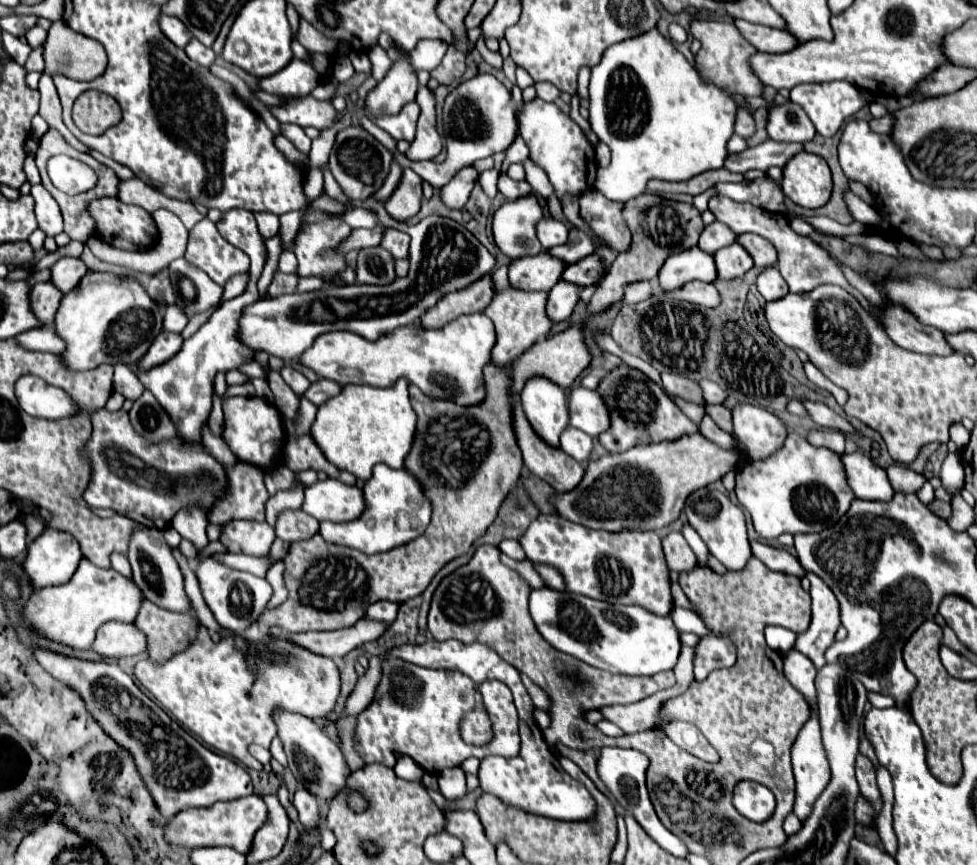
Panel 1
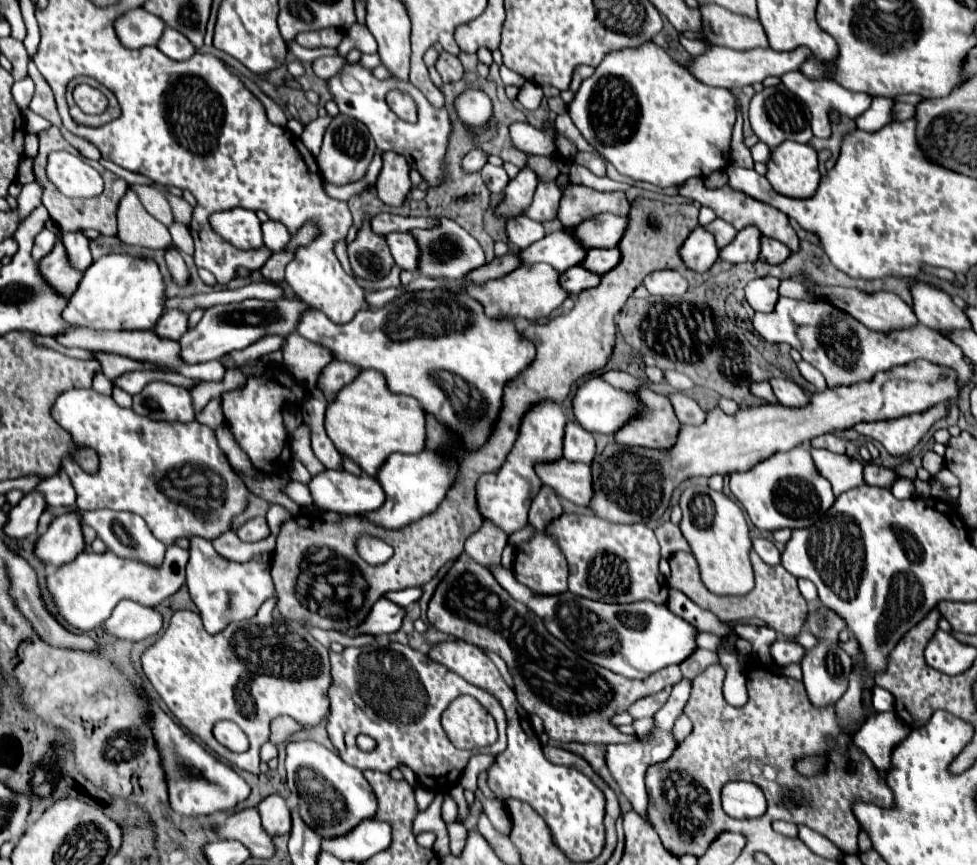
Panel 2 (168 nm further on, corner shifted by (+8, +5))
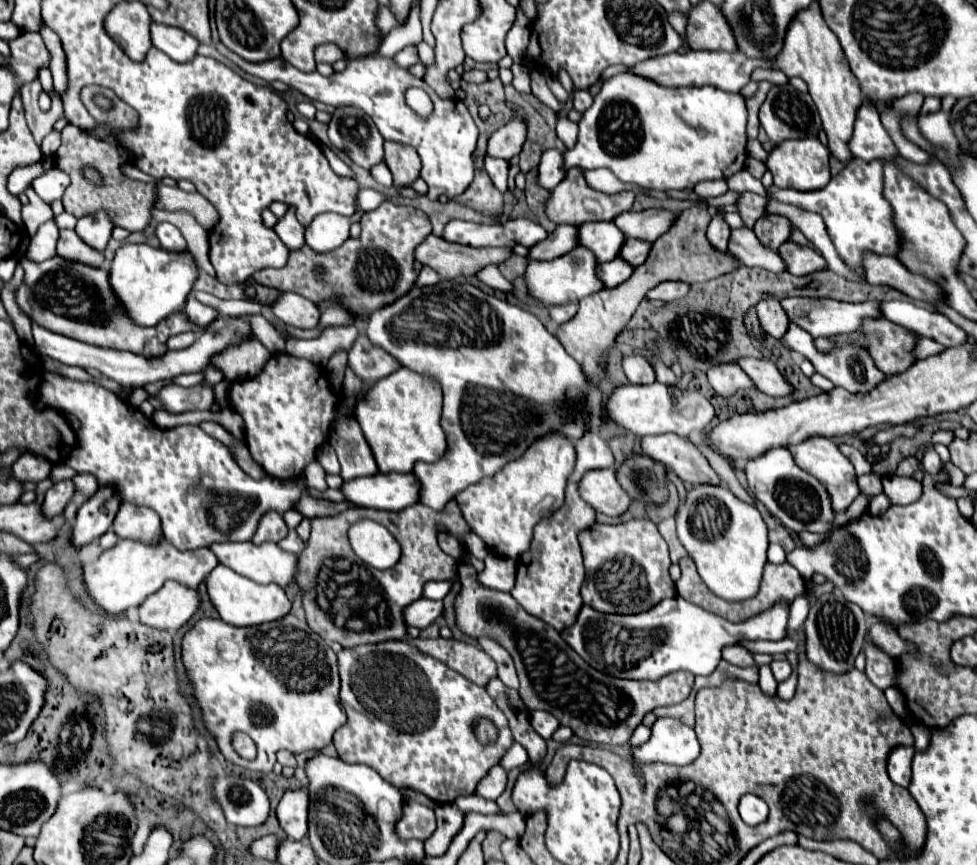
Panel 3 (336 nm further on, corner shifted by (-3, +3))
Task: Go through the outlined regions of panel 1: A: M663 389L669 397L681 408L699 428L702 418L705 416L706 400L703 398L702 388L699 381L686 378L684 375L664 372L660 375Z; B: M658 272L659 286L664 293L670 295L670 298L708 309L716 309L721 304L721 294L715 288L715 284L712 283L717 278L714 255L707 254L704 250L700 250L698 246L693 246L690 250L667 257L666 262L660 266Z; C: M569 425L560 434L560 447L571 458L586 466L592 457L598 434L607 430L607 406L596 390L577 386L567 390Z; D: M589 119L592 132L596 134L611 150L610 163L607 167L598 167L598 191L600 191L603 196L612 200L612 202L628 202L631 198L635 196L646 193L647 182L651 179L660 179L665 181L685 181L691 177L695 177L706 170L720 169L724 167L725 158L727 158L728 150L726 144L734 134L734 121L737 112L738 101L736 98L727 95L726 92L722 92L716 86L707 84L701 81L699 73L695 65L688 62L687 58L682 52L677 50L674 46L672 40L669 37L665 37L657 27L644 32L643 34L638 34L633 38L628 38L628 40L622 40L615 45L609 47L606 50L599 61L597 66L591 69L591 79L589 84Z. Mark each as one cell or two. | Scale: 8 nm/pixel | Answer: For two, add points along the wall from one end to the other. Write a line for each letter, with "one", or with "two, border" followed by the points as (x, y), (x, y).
A: two, border (669, 394), (687, 401), (704, 406)
B: two, border (711, 283), (699, 280), (689, 281), (669, 294)
C: two, border (569, 425), (580, 429), (595, 439)
D: one

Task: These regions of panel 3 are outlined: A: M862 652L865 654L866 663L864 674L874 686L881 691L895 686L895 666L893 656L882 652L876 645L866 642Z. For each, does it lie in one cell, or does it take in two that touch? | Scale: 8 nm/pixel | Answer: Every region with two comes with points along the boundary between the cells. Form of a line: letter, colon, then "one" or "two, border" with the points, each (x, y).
A: one

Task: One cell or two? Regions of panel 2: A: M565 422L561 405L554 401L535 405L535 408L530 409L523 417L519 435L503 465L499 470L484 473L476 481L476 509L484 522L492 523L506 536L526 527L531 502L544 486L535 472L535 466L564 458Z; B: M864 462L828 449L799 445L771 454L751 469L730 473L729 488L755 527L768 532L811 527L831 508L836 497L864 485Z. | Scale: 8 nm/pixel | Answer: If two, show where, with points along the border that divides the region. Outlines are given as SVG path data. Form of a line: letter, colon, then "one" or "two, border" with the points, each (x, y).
A: one
B: two, border (809, 446), (811, 462), (831, 485), (831, 491), (835, 497)

